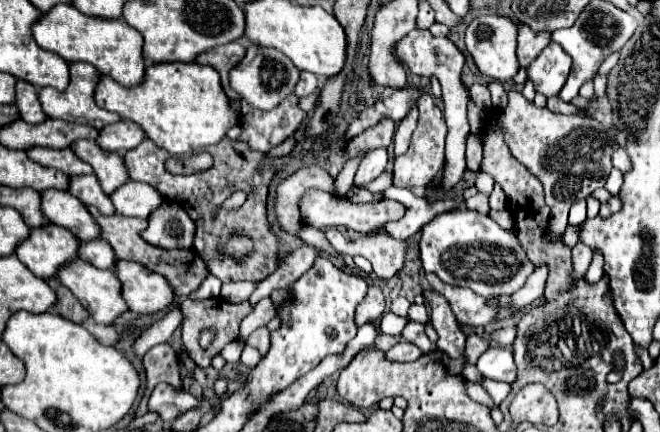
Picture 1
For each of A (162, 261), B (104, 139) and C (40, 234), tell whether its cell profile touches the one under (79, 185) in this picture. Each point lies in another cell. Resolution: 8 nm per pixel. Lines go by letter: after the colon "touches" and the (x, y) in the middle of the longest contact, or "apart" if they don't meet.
A: touches (99, 211)
B: apart
C: apart

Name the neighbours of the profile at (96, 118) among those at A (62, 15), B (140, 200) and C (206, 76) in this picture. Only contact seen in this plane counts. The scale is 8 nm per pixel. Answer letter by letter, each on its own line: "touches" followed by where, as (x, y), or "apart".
A: touches (89, 64)
B: apart
C: touches (99, 105)

